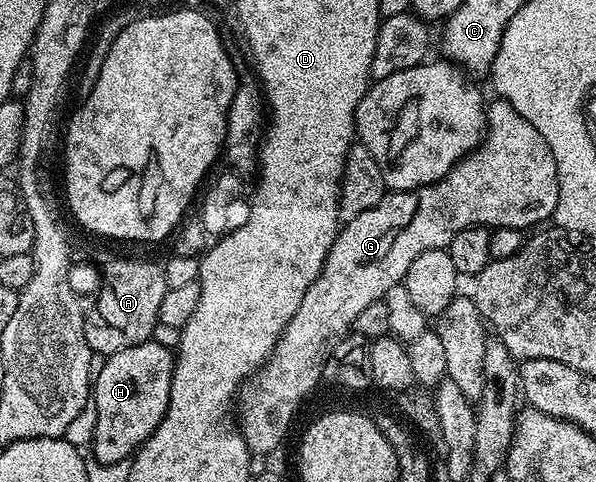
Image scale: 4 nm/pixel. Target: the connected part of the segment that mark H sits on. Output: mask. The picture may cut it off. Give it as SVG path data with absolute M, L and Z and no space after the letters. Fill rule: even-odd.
M151 339L109 354L99 369L97 366L92 377L92 402L96 409L93 460L100 464L125 462L160 427L170 402L174 358L168 347L160 347Z

